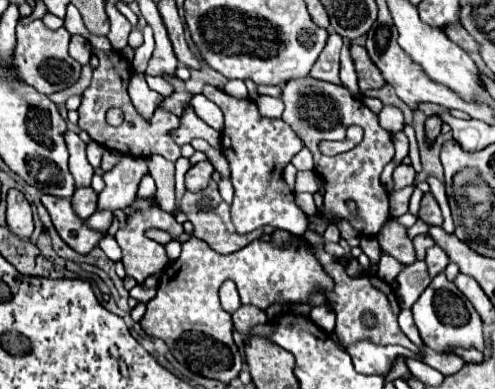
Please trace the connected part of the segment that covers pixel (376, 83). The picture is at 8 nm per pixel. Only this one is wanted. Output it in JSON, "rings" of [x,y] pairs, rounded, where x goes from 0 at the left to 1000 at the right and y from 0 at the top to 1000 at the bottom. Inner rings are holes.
{"rings":[[[709,118],[709,144],[713,144],[713,159],[717,159],[717,175],[721,175],[721,190],[725,190],[725,226],[729,237],[745,231],[745,226],[770,226],[778,221],[778,201],[770,195],[766,175],[745,154],[741,144],[741,129],[733,118]]]}

